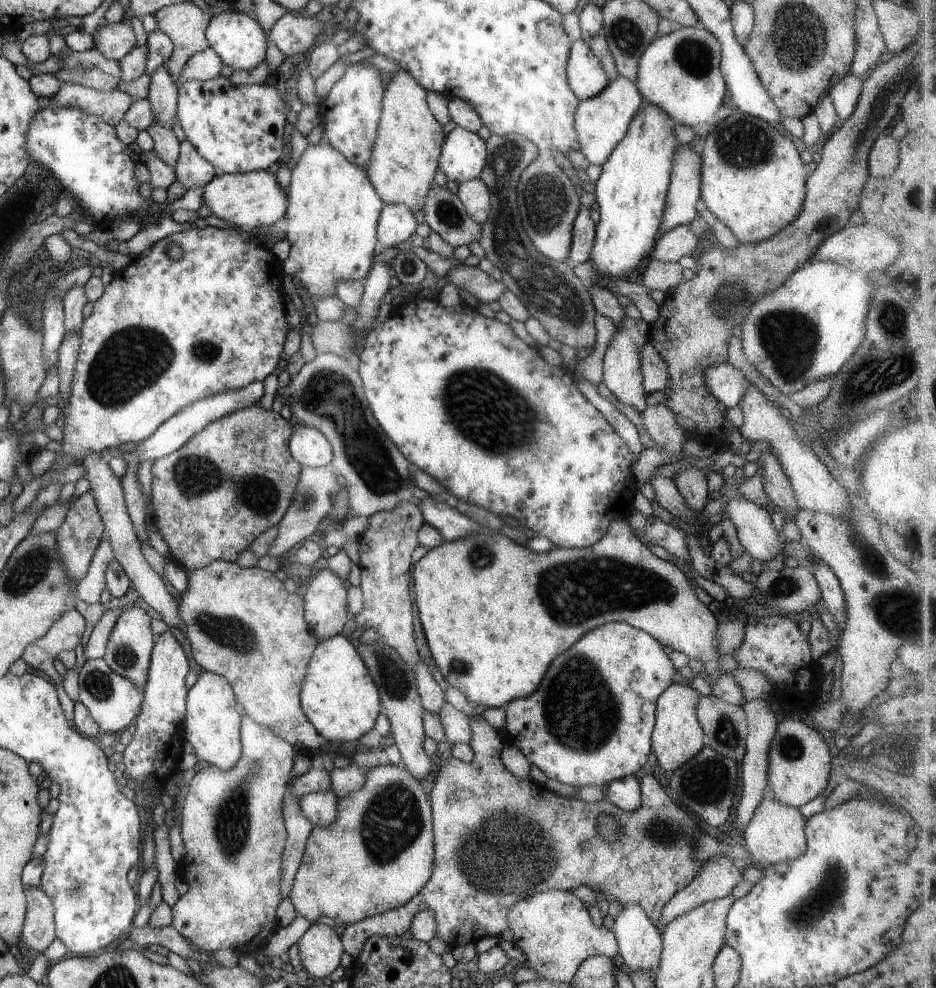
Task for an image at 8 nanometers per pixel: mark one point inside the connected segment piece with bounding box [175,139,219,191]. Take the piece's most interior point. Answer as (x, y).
(192, 170)

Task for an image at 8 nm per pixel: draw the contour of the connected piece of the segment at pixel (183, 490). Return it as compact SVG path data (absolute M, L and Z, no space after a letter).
M251 405L243 410L235 411L223 418L210 422L205 428L192 436L179 450L168 454L154 462L152 466L152 504L154 504L154 518L158 524L158 530L162 539L170 548L172 558L184 569L191 572L210 566L214 560L224 560L224 562L236 562L240 552L250 547L256 538L266 532L269 528L280 526L288 508L292 506L292 494L298 488L300 472L303 467L292 457L289 446L294 434L294 429L282 416L271 410L264 410L257 405Z

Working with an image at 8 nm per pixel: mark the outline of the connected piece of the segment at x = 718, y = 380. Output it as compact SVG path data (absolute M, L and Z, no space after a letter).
M727 362L706 368L704 378L706 378L706 386L712 392L712 396L729 409L740 404L742 396L752 384L740 369L734 368Z

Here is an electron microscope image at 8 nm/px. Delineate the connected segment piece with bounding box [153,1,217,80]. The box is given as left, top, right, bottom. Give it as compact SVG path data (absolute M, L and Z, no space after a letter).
M191 1L181 2L180 4L170 4L170 6L160 8L153 14L153 16L156 17L158 31L168 34L174 44L172 57L165 65L166 70L174 76L174 79L178 79L180 72L182 72L184 66L186 66L186 62L188 62L194 54L198 54L198 52L202 52L202 50L206 50L206 48L210 47L208 38L206 37L206 30L210 20L214 18L216 13L217 12L212 10L210 6L196 6L196 4L193 4Z

